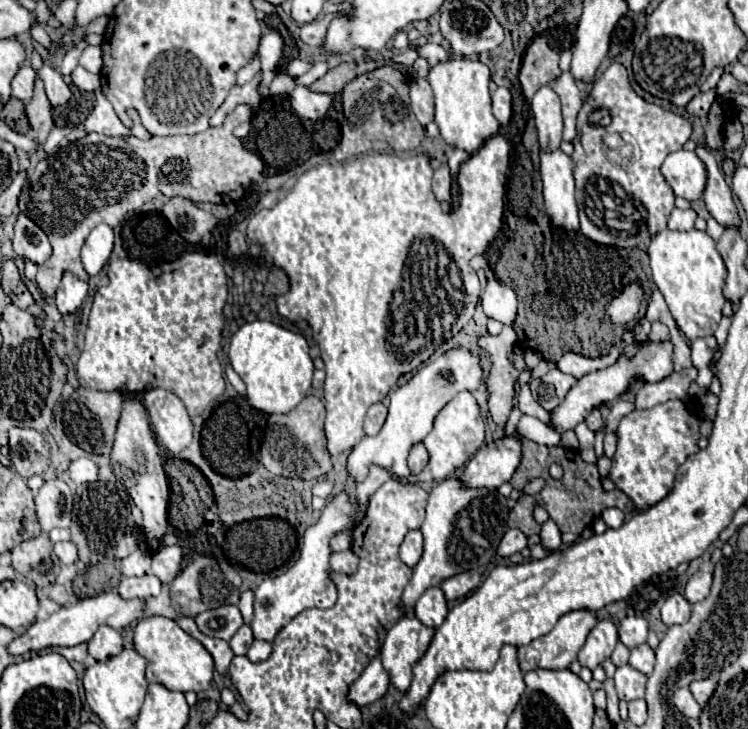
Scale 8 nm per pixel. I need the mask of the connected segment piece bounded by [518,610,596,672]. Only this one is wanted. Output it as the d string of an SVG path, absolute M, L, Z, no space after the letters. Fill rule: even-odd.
M574 610L574 612L564 614L558 620L558 624L554 626L552 632L532 640L528 646L518 648L518 662L520 662L522 672L536 670L536 668L548 668L548 670L564 670L564 668L568 668L576 660L576 656L578 656L580 648L584 646L586 636L588 636L588 632L592 630L594 624L596 624L596 616L592 612Z

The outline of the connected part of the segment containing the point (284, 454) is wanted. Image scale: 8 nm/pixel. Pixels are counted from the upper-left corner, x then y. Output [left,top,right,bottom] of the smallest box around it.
[260,394,332,480]

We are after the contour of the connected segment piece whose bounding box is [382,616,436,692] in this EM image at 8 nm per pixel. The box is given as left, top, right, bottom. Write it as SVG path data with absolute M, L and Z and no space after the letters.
M416 616L400 618L382 644L382 666L390 672L392 686L406 692L412 682L412 666L430 646L436 630L424 626Z

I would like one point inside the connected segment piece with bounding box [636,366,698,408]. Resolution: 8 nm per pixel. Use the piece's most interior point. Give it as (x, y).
(674, 387)

